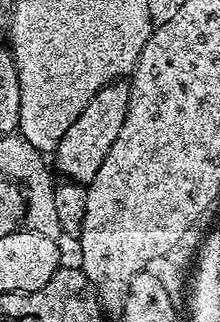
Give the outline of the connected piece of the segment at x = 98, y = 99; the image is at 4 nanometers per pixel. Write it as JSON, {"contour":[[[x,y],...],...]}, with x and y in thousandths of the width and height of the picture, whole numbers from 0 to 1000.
{"contour":[[[532,252],[445,276],[427,301],[409,301],[409,326],[355,351],[336,388],[282,413],[282,438],[264,438],[245,472],[250,528],[277,531],[295,559],[332,568],[405,571],[427,562],[427,537],[464,525],[464,500],[482,500],[482,475],[500,475],[500,450],[536,429],[536,401],[555,401],[555,376],[573,376],[573,339],[591,314],[582,258]]]}

